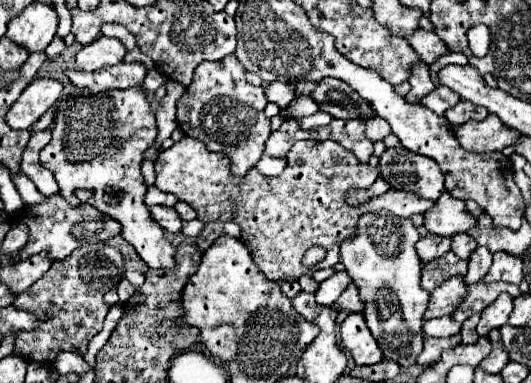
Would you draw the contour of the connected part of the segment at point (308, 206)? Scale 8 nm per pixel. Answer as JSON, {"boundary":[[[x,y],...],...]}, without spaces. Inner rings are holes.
{"boundary":[[[182,137],[170,149],[160,151],[154,161],[156,187],[186,201],[198,211],[198,219],[204,223],[238,219],[242,239],[248,243],[250,251],[254,251],[256,265],[270,281],[298,279],[300,275],[312,275],[318,269],[338,263],[340,243],[354,233],[358,217],[366,211],[390,209],[390,213],[398,217],[412,217],[424,215],[434,207],[434,201],[402,191],[388,191],[382,197],[350,207],[346,203],[346,193],[352,187],[368,189],[379,172],[358,163],[356,157],[334,141],[296,141],[286,159],[286,169],[278,177],[266,177],[258,173],[258,169],[250,169],[246,177],[236,177],[230,173],[230,159],[226,155],[208,151],[198,139]],[[314,245],[324,247],[328,257],[312,267],[304,267],[302,257]]]}

